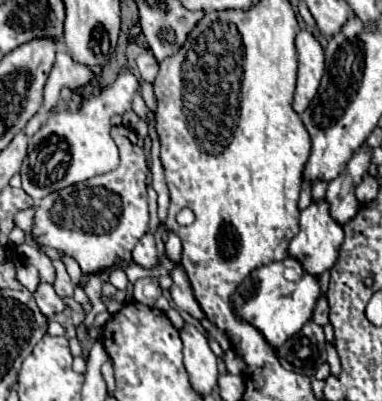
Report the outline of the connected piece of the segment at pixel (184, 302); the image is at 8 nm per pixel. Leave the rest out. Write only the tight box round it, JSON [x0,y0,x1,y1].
[170,264,204,320]

